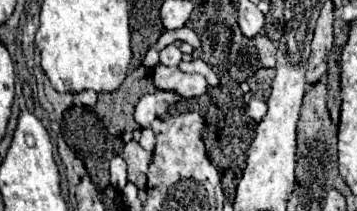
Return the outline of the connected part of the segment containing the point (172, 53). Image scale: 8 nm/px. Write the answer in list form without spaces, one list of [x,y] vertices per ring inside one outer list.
[[[168,45],[160,51],[160,63],[162,65],[170,65],[170,67],[176,67],[178,63],[182,61],[182,53],[176,45]]]

